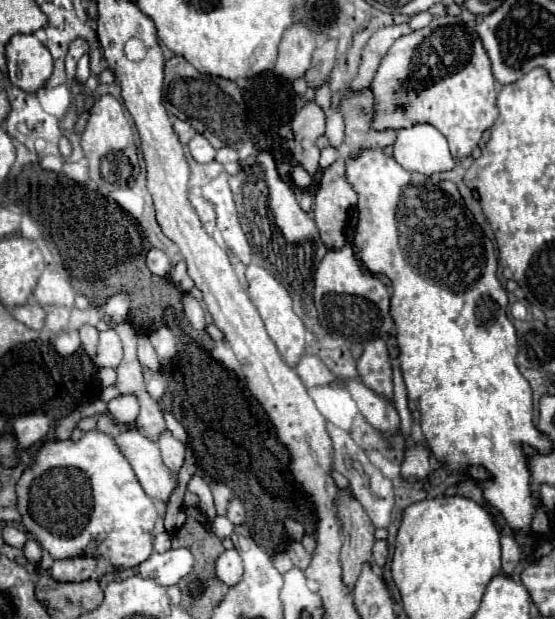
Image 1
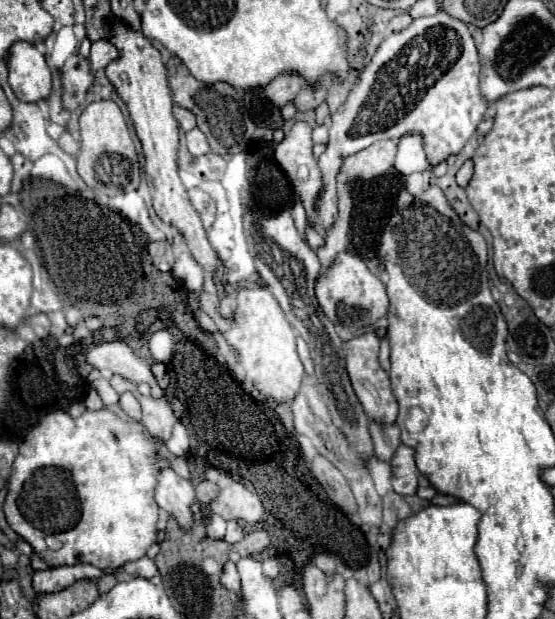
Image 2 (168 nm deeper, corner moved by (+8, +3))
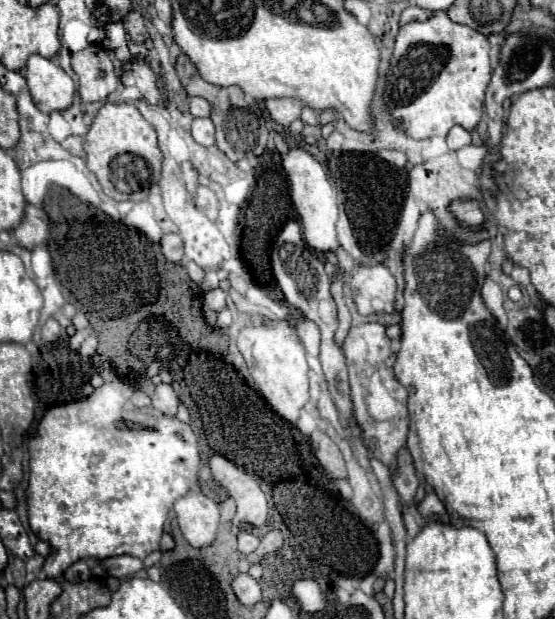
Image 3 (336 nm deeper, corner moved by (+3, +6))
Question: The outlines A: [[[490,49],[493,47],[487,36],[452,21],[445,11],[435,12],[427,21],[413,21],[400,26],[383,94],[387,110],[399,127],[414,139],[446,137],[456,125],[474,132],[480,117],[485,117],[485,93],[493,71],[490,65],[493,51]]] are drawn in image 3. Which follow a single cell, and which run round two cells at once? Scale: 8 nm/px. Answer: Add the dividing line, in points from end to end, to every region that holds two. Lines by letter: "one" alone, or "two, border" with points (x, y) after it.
A: one

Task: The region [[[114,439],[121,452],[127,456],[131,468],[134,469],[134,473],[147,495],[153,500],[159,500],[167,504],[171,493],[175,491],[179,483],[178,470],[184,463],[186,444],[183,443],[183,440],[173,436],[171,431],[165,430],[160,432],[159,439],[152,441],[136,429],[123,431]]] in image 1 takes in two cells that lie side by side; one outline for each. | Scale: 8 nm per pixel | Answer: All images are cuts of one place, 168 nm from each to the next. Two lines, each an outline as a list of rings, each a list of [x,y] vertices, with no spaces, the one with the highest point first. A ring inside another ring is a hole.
[[[136,429],[126,430],[114,437],[127,456],[143,490],[153,500],[166,503],[179,483],[178,472],[171,470],[163,463],[156,441],[144,437]]]
[[[168,430],[160,432],[159,439],[156,442],[160,449],[163,463],[166,463],[171,470],[178,472],[184,463],[186,444],[183,443],[183,440],[173,436],[171,431]]]

